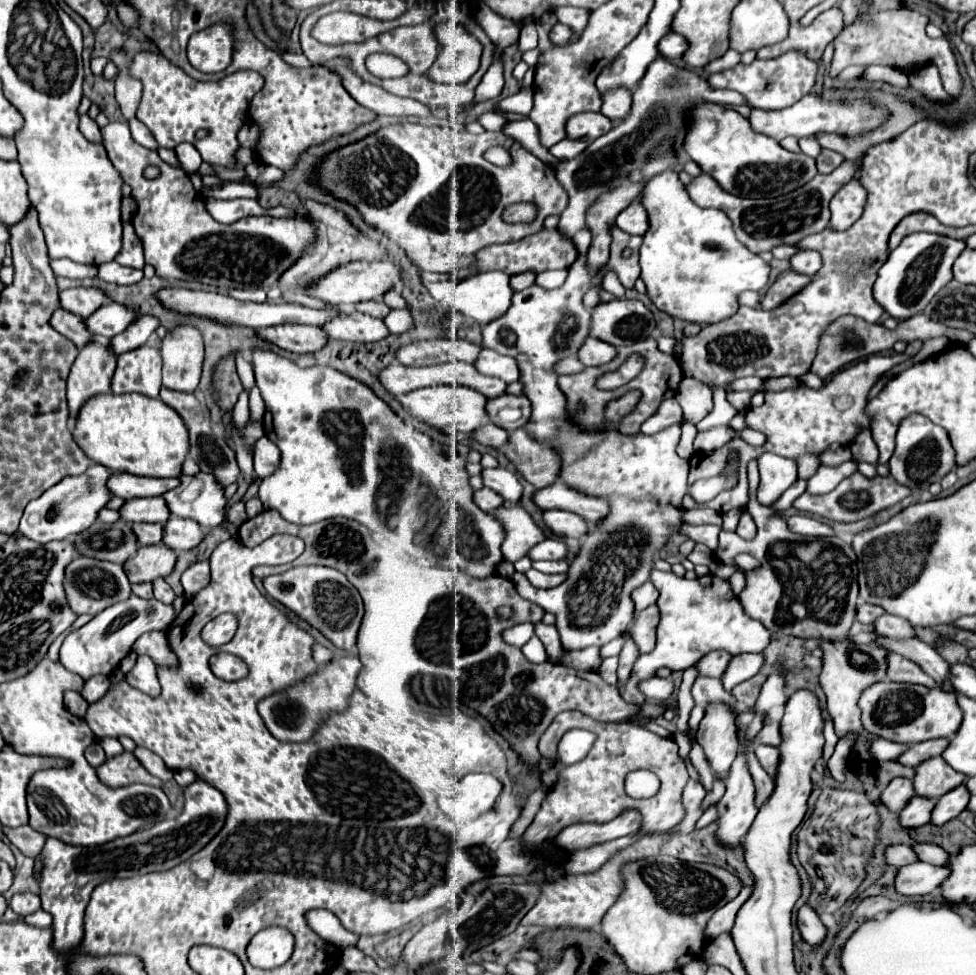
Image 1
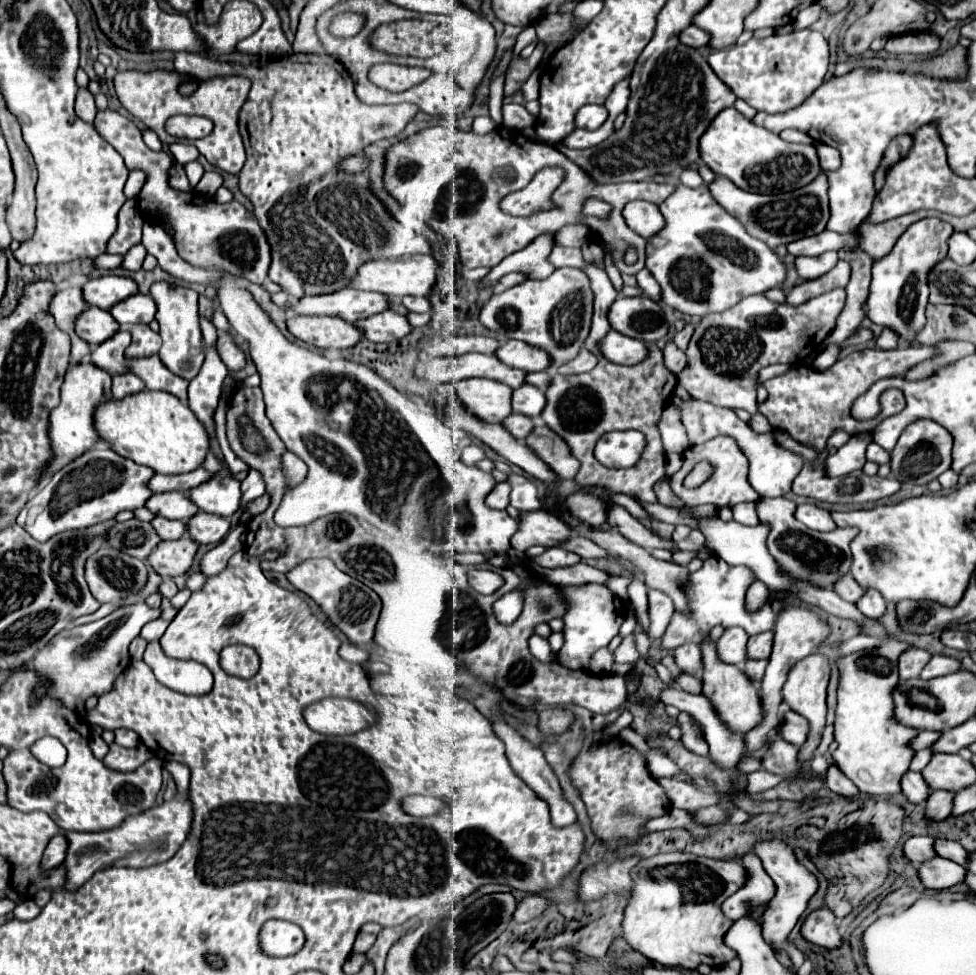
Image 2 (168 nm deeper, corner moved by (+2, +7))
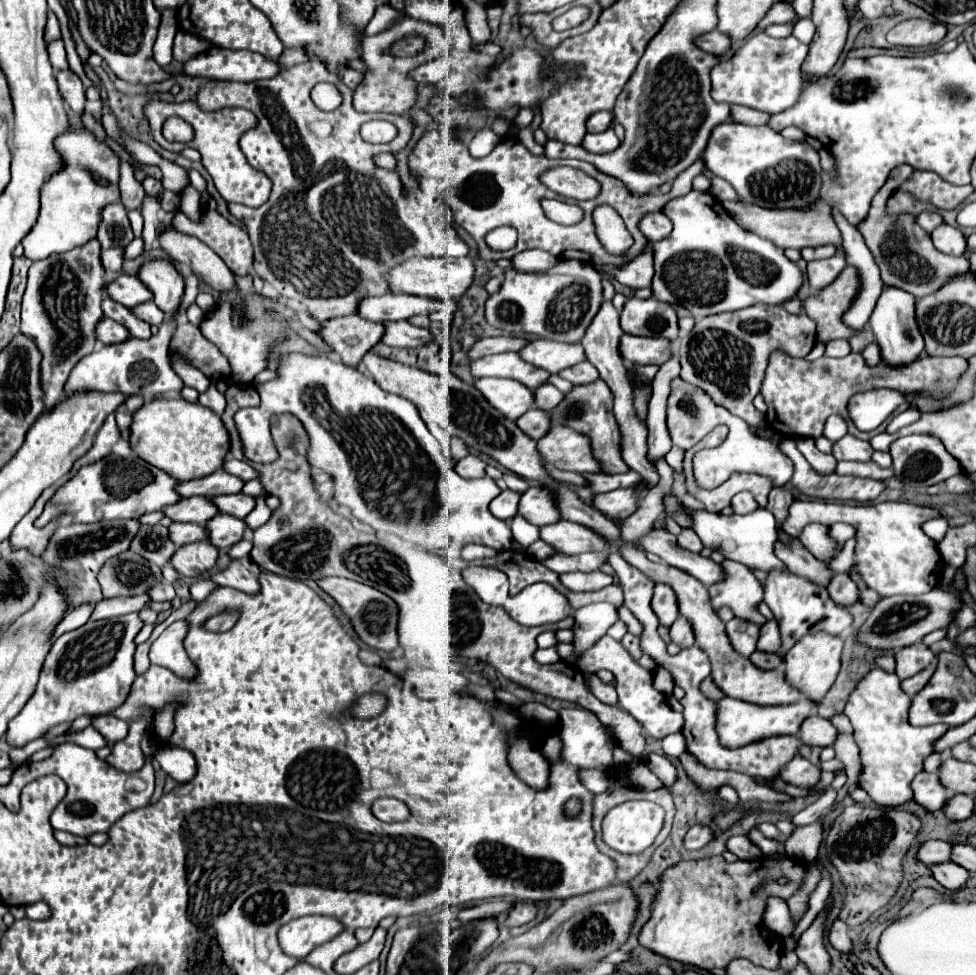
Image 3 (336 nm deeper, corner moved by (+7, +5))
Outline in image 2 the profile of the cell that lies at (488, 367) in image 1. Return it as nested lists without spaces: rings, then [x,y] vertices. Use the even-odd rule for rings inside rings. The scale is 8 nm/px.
[[[507,340],[503,342],[495,356],[511,366],[511,368],[519,368],[523,372],[537,372],[537,370],[547,370],[549,368],[549,356],[543,350],[537,350],[533,346],[525,346],[525,342],[517,342],[517,340]]]

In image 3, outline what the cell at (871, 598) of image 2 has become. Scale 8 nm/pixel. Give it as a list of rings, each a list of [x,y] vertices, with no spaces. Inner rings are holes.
[[[836,574],[830,578],[828,582],[828,596],[840,604],[840,606],[850,606],[854,602],[858,602],[858,588],[856,584],[850,580],[848,574]]]

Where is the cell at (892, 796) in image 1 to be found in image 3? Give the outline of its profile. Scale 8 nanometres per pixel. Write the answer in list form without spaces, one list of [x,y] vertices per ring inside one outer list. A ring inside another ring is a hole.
[[[922,772],[912,782],[912,790],[914,790],[914,800],[930,812],[942,810],[950,798],[950,792],[940,784],[938,774]]]

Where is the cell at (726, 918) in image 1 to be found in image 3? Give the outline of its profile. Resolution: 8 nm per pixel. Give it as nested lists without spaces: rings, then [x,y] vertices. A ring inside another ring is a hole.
[[[770,897],[766,914],[764,914],[764,924],[772,932],[776,932],[782,938],[789,937],[797,927],[790,915],[788,906],[784,900],[779,897]]]

